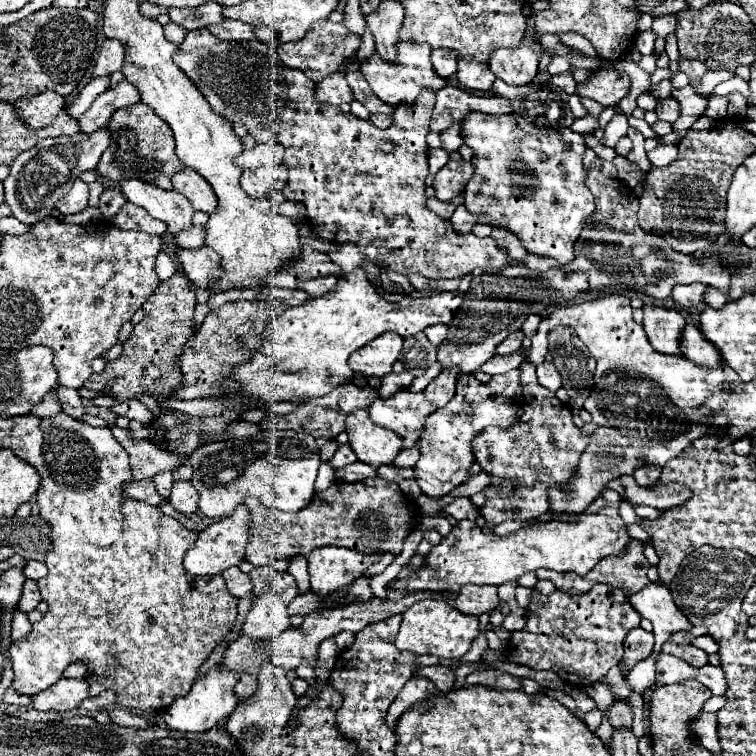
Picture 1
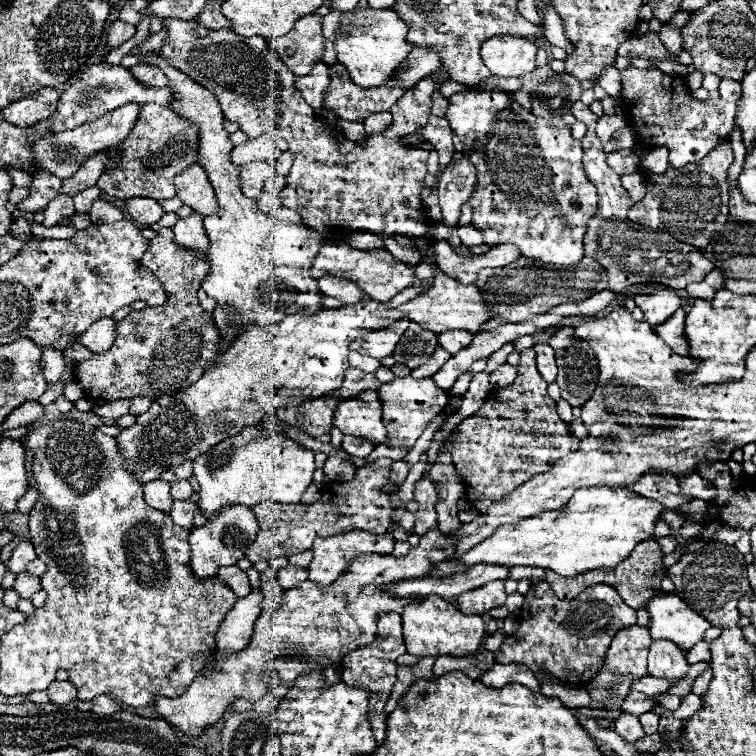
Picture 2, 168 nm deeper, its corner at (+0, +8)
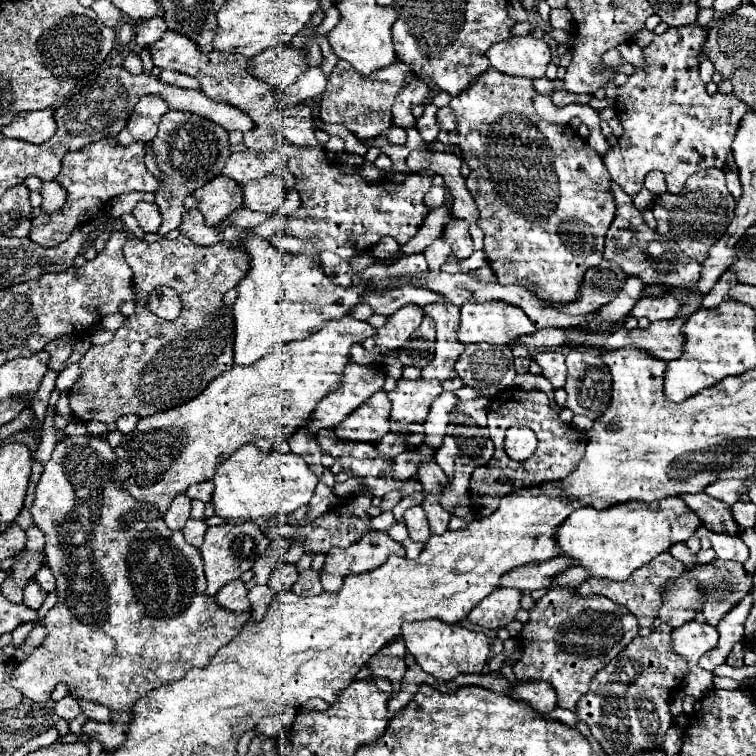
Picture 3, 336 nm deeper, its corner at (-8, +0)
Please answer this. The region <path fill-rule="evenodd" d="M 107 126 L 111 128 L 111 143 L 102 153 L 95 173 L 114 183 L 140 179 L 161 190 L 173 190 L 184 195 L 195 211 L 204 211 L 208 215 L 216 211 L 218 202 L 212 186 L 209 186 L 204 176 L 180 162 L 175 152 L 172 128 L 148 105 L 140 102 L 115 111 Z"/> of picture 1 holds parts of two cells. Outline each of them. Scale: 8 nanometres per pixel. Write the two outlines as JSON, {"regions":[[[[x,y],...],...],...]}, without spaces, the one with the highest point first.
{"regions":[[[[140,102],[115,111],[107,126],[111,128],[111,143],[102,153],[95,173],[114,183],[140,179],[161,190],[172,190],[172,175],[185,169],[185,165],[176,155],[175,138],[168,123]]],[[[191,167],[172,175],[172,190],[184,195],[195,211],[214,213],[218,207],[217,197],[204,176],[194,172]]]]}

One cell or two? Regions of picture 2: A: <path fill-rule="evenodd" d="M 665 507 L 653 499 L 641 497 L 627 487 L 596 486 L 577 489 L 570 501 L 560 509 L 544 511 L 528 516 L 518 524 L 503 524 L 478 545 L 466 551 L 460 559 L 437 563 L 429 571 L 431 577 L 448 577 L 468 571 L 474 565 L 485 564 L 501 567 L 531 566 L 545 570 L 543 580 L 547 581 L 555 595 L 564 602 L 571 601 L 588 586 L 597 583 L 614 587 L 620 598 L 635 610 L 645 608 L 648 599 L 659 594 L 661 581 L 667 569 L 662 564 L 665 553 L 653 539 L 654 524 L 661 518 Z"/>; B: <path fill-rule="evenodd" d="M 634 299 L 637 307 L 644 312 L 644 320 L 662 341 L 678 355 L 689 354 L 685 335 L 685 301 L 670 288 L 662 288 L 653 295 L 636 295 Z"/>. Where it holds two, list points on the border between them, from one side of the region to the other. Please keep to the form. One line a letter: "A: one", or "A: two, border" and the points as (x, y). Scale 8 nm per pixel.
A: two, border (652, 538), (640, 541), (615, 566), (601, 566), (570, 577), (551, 569), (545, 570)
B: two, border (683, 307), (678, 308), (666, 320), (653, 328)

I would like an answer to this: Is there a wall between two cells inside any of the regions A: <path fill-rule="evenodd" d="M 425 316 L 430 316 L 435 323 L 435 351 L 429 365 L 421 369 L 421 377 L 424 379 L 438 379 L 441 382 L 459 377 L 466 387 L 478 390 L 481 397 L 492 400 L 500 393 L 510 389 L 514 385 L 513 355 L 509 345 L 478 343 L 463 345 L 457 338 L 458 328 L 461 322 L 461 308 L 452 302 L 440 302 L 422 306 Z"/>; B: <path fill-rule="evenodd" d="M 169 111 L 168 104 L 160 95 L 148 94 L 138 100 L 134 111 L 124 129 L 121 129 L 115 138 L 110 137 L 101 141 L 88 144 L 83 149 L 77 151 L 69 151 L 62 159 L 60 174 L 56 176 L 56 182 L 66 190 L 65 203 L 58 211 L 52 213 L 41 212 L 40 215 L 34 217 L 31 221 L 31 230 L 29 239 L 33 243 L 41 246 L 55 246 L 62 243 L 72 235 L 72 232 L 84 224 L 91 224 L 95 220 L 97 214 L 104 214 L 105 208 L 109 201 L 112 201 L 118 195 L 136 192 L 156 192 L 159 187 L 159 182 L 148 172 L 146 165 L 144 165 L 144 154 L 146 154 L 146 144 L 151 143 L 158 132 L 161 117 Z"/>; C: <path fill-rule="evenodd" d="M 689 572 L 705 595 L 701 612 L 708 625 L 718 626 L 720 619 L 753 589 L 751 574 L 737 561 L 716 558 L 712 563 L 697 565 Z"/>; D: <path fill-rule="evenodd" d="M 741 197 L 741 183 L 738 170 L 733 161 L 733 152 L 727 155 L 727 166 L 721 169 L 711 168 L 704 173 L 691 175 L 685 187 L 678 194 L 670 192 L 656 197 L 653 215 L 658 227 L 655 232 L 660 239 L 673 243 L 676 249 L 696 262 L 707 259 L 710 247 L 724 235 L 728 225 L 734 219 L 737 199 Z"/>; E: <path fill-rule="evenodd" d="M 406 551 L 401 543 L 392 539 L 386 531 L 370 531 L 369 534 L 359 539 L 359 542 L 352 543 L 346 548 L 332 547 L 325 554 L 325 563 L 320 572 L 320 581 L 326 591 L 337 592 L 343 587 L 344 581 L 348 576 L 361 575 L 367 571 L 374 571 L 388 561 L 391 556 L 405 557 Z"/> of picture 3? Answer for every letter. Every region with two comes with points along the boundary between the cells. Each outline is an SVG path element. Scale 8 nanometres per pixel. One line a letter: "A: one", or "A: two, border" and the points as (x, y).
A: two, border (465, 345), (455, 360), (454, 370), (457, 375)
B: two, border (115, 138), (118, 142), (124, 144), (130, 144), (135, 140), (140, 140), (145, 144)
C: one
D: two, border (722, 168), (725, 186), (736, 200)
E: one

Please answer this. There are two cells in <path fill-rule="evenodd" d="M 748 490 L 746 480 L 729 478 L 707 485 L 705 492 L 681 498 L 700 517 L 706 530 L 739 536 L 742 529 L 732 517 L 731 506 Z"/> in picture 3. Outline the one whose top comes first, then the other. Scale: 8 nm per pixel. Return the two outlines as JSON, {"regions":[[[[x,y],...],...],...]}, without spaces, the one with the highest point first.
{"regions":[[[[729,478],[707,485],[705,493],[715,497],[715,499],[720,499],[721,502],[727,503],[728,506],[732,506],[736,501],[739,501],[740,495],[747,494],[748,490],[746,480]]],[[[705,492],[681,495],[682,500],[700,517],[706,530],[739,536],[742,529],[732,517],[731,506]]]]}

